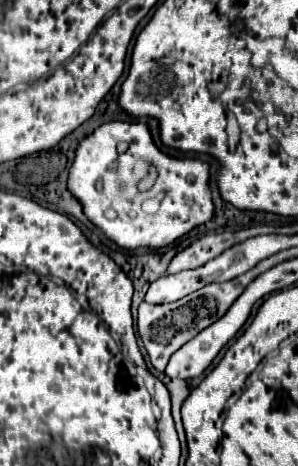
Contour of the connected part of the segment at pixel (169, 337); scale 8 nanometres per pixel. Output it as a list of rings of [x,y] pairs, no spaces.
[[[280,252],[276,256],[270,256],[268,260],[262,260],[256,268],[252,268],[252,272],[246,272],[244,276],[238,276],[236,280],[230,280],[224,284],[210,284],[208,288],[200,288],[200,292],[186,296],[184,300],[178,300],[176,304],[152,306],[152,304],[142,302],[138,308],[138,334],[140,334],[142,344],[150,356],[152,366],[158,372],[164,372],[170,356],[180,346],[184,346],[188,340],[192,340],[196,334],[200,334],[204,328],[208,328],[218,318],[222,318],[254,278],[258,278],[260,274],[264,274],[266,270],[270,270],[278,264],[280,264]]]

